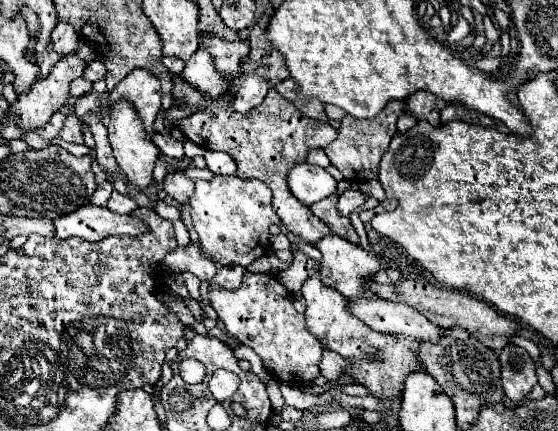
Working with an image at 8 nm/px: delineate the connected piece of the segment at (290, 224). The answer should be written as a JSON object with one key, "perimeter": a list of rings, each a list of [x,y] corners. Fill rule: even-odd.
{"perimeter":[[[173,76],[173,82],[175,82],[175,88],[173,88],[175,104],[189,104],[193,108],[199,108],[199,112],[175,122],[175,126],[191,142],[207,150],[219,150],[219,152],[231,154],[233,160],[237,162],[239,178],[257,178],[265,182],[273,192],[273,208],[277,216],[287,226],[287,230],[299,236],[303,242],[313,246],[323,236],[333,234],[331,228],[309,210],[309,206],[303,206],[303,202],[299,202],[291,194],[285,180],[291,164],[305,160],[305,156],[313,148],[325,148],[337,138],[337,130],[331,124],[323,124],[323,122],[301,116],[297,108],[293,106],[293,102],[285,100],[275,90],[267,92],[265,100],[259,106],[251,108],[245,114],[239,114],[231,110],[225,96],[219,96],[219,100],[193,100],[193,88],[189,84],[183,84],[179,76]]]}

